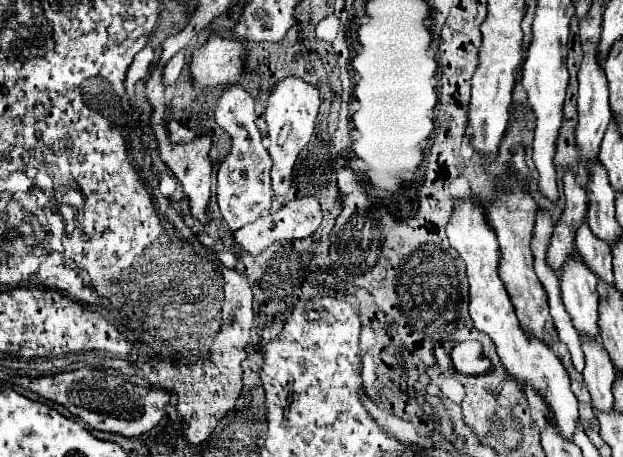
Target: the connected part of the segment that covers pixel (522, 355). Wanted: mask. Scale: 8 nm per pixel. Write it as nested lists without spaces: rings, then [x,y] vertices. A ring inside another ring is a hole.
[[[463,200],[459,206],[455,206],[451,222],[447,226],[447,238],[451,242],[451,248],[457,250],[459,258],[467,266],[467,278],[469,278],[469,314],[473,320],[475,330],[489,334],[489,338],[495,342],[497,354],[501,358],[503,368],[507,374],[519,382],[523,388],[529,384],[545,402],[551,422],[557,426],[559,434],[567,440],[573,438],[577,430],[577,398],[573,396],[569,388],[569,376],[561,364],[561,360],[545,346],[543,342],[531,342],[527,340],[523,328],[519,326],[519,320],[515,316],[515,308],[511,302],[511,296],[505,290],[505,284],[499,278],[499,244],[495,238],[495,232],[491,224],[487,222],[485,212],[475,206],[471,200]]]

